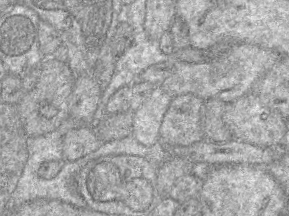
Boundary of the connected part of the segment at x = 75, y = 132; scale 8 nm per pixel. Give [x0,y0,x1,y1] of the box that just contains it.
[63,125,103,161]

